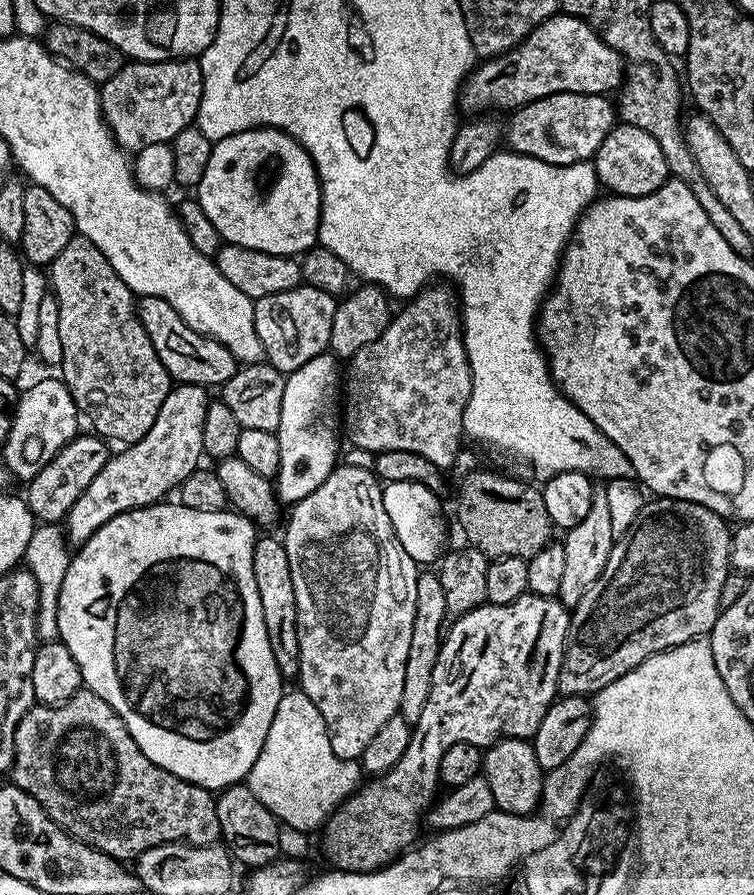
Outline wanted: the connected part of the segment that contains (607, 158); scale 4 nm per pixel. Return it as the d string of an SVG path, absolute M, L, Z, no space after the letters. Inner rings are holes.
M617 123L593 156L597 181L609 193L640 197L653 193L669 179L670 173L663 157L662 148L646 130L633 124Z

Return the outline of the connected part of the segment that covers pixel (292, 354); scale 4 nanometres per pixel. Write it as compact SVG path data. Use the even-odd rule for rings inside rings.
M301 283L298 288L282 290L282 294L270 294L266 298L255 301L254 330L258 330L258 338L264 347L267 363L272 364L279 372L287 374L298 370L298 366L306 366L310 358L326 351L337 303L337 297L330 295L326 290L318 290L305 283Z

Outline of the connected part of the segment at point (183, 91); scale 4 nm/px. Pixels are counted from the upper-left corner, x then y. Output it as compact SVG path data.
M196 58L128 62L114 78L99 85L100 109L112 137L125 152L135 154L146 146L167 144L182 130L193 127L203 85Z

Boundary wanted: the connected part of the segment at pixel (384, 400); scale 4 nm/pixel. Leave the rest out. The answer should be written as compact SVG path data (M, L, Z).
M429 286L421 290L418 295L413 296L401 307L404 308L401 312L399 309L393 315L392 321L386 326L386 330L382 330L382 334L378 334L378 338L374 338L374 342L362 346L362 350L358 350L358 354L354 354L347 361L346 379L342 384L342 428L347 439L348 436L352 439L353 446L361 448L364 452L375 454L386 450L410 450L414 454L422 454L422 458L429 460L435 468L447 470L455 462L456 455L460 452L460 440L462 441L464 436L464 411L472 393L472 371L468 365L468 355L464 349L462 312L458 307L457 297L451 287L449 287L450 289L436 287Z

